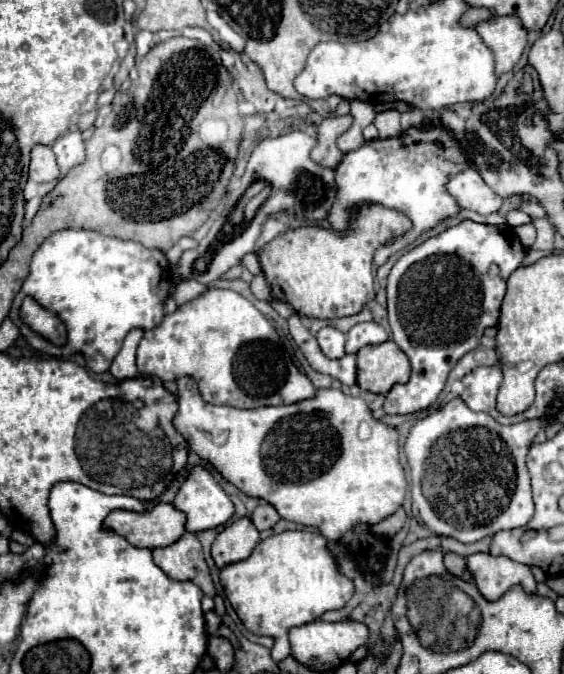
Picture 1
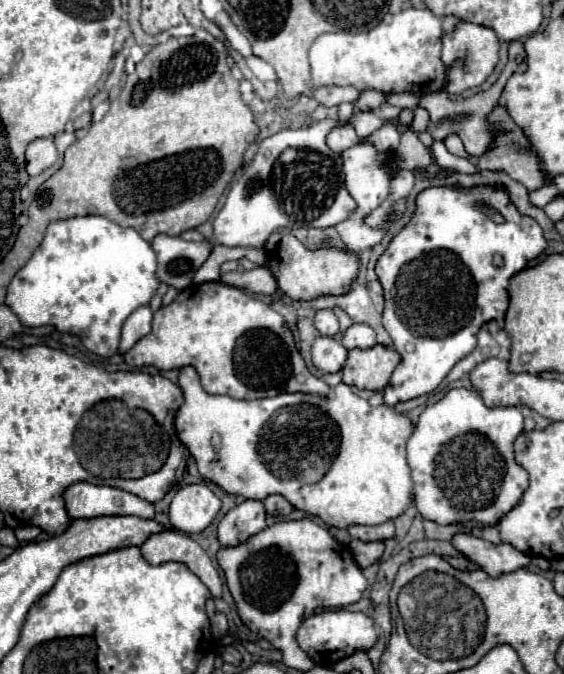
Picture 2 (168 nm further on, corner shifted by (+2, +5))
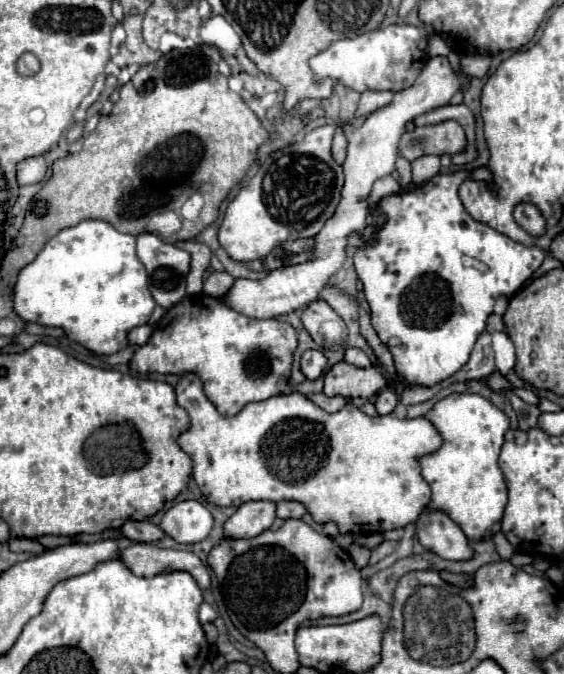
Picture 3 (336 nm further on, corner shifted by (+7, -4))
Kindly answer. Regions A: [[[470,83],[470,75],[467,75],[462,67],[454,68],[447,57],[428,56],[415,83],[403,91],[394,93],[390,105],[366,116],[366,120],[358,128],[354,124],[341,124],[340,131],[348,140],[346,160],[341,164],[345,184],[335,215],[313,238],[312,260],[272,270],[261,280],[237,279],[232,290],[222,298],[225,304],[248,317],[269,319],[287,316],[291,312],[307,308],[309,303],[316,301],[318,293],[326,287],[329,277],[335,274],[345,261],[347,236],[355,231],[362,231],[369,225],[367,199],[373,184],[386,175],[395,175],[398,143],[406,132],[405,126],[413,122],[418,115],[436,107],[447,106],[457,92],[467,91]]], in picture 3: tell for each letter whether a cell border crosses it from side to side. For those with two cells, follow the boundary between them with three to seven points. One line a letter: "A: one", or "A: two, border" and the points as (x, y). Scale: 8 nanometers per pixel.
A: one

